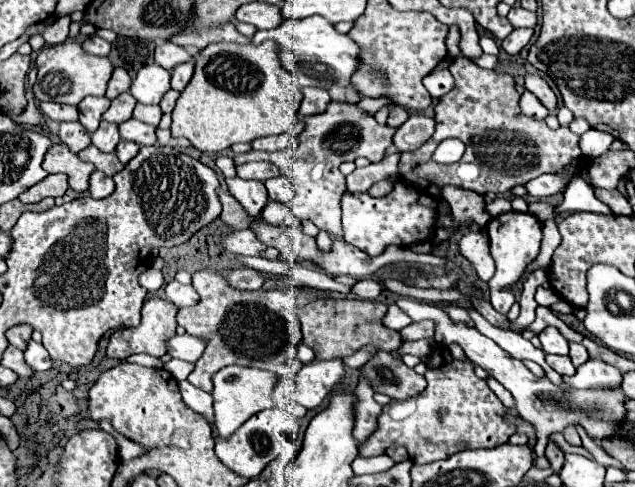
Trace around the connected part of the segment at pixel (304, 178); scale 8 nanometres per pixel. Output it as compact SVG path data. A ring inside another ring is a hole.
M331 101L325 113L305 117L305 129L297 137L295 147L289 145L287 149L279 149L275 153L249 151L235 155L235 165L249 161L269 161L277 165L297 191L297 197L289 203L291 213L299 219L311 219L319 229L327 229L333 237L341 237L341 195L345 193L345 175L339 171L339 165L343 161L355 161L357 157L381 161L385 149L393 143L393 133L393 127L379 125L357 105Z

